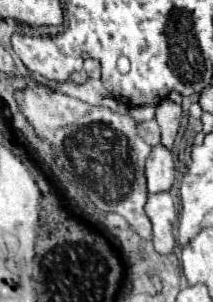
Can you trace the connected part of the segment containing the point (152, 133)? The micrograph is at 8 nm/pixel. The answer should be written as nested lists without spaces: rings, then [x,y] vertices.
[[[156,120],[140,122],[140,124],[138,124],[138,134],[140,134],[150,146],[160,144],[160,126],[158,126]]]

